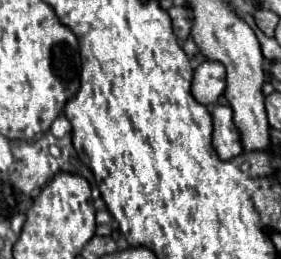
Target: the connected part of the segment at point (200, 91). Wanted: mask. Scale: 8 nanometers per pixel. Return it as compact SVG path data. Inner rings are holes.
M205 60L195 68L191 94L201 104L213 104L225 92L225 66L221 62Z

